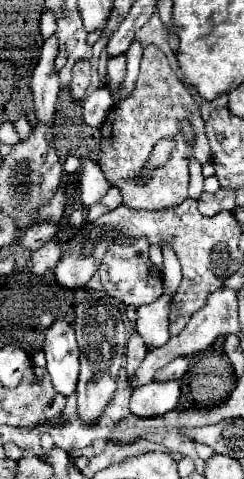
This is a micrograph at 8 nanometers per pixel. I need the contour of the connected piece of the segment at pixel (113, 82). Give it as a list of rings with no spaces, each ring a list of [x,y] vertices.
[[[115,56],[115,58],[109,58],[109,64],[107,64],[107,86],[117,92],[123,78],[125,78],[125,56]]]

